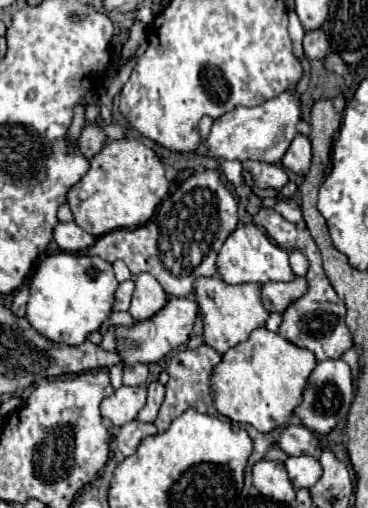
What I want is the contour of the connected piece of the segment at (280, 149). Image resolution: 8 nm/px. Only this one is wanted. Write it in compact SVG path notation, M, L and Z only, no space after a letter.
M291 90L253 108L237 106L225 112L223 116L215 118L213 130L207 134L207 138L201 140L201 150L205 156L219 160L241 160L241 162L259 160L259 162L275 164L283 158L285 150L295 138L297 134L295 124L299 122L299 118L301 118L301 104Z

